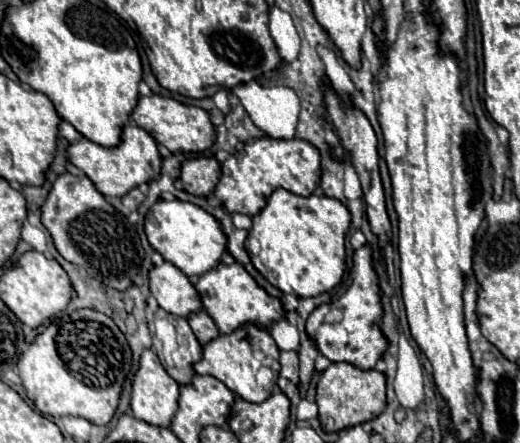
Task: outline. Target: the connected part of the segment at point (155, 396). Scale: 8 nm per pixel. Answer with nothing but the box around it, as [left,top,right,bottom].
[131,349,179,427]

